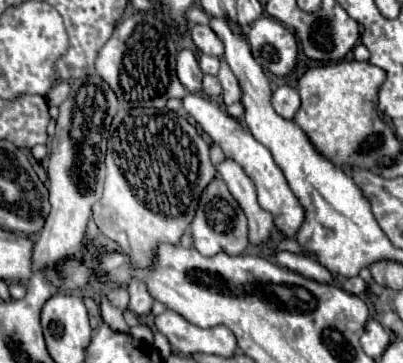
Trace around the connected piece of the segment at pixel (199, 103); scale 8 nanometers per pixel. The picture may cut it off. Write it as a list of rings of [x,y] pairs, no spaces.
[[[186,94],[182,98],[182,106],[186,110],[188,116],[192,116],[198,126],[210,136],[212,142],[216,142],[222,152],[226,156],[230,156],[236,164],[242,166],[242,170],[248,174],[248,178],[254,182],[256,192],[258,192],[258,204],[274,214],[274,224],[276,228],[284,234],[284,236],[294,236],[298,232],[298,228],[302,226],[302,218],[304,218],[304,208],[300,206],[298,198],[294,198],[294,192],[290,190],[282,170],[278,168],[278,164],[274,162],[270,150],[266,146],[262,146],[258,140],[254,140],[254,136],[250,134],[250,130],[246,130],[244,126],[238,124],[238,120],[234,120],[230,114],[226,114],[224,110],[218,108],[216,102],[198,96],[198,94]]]

